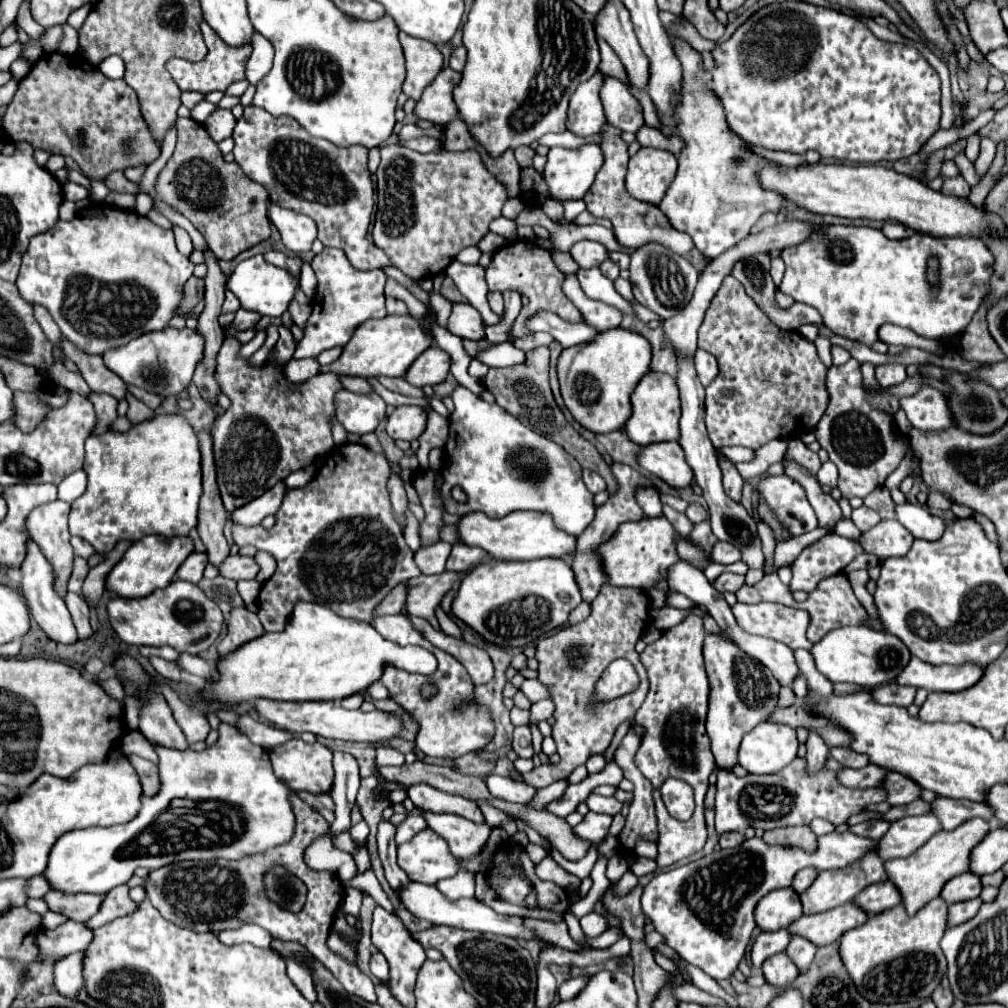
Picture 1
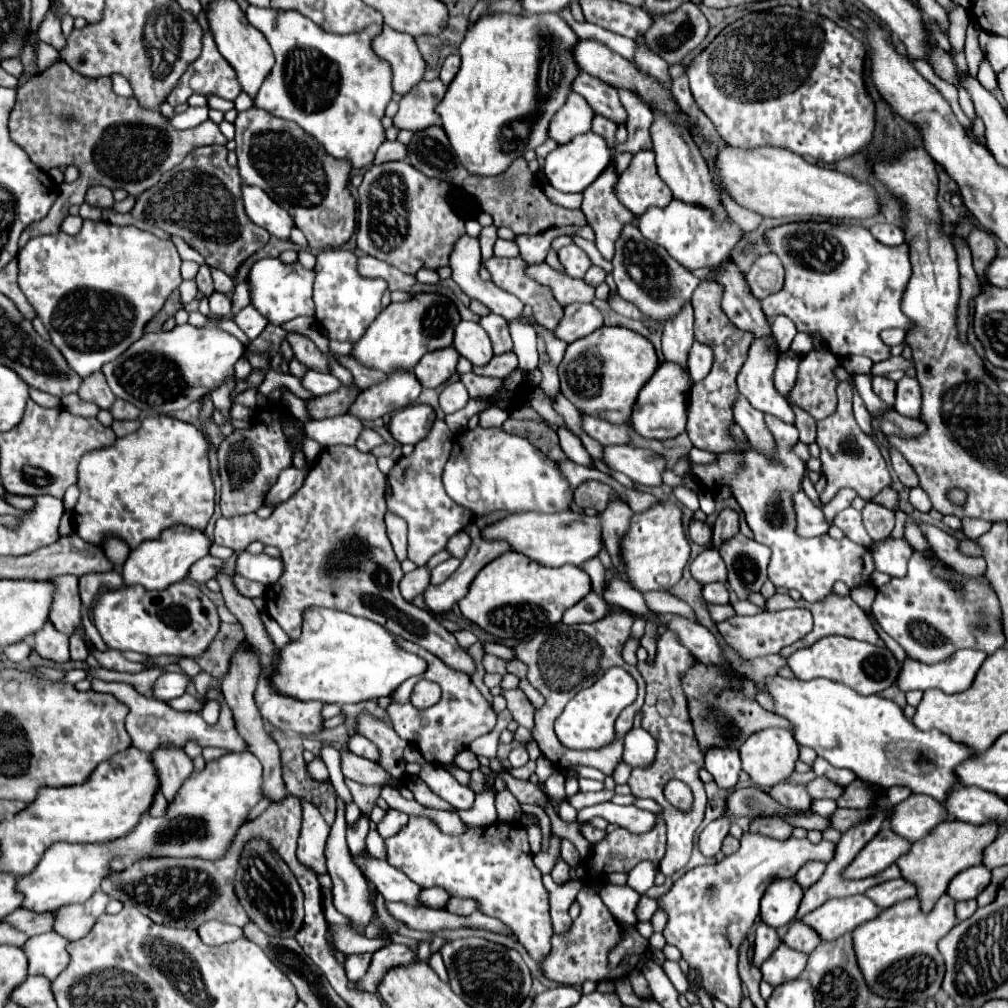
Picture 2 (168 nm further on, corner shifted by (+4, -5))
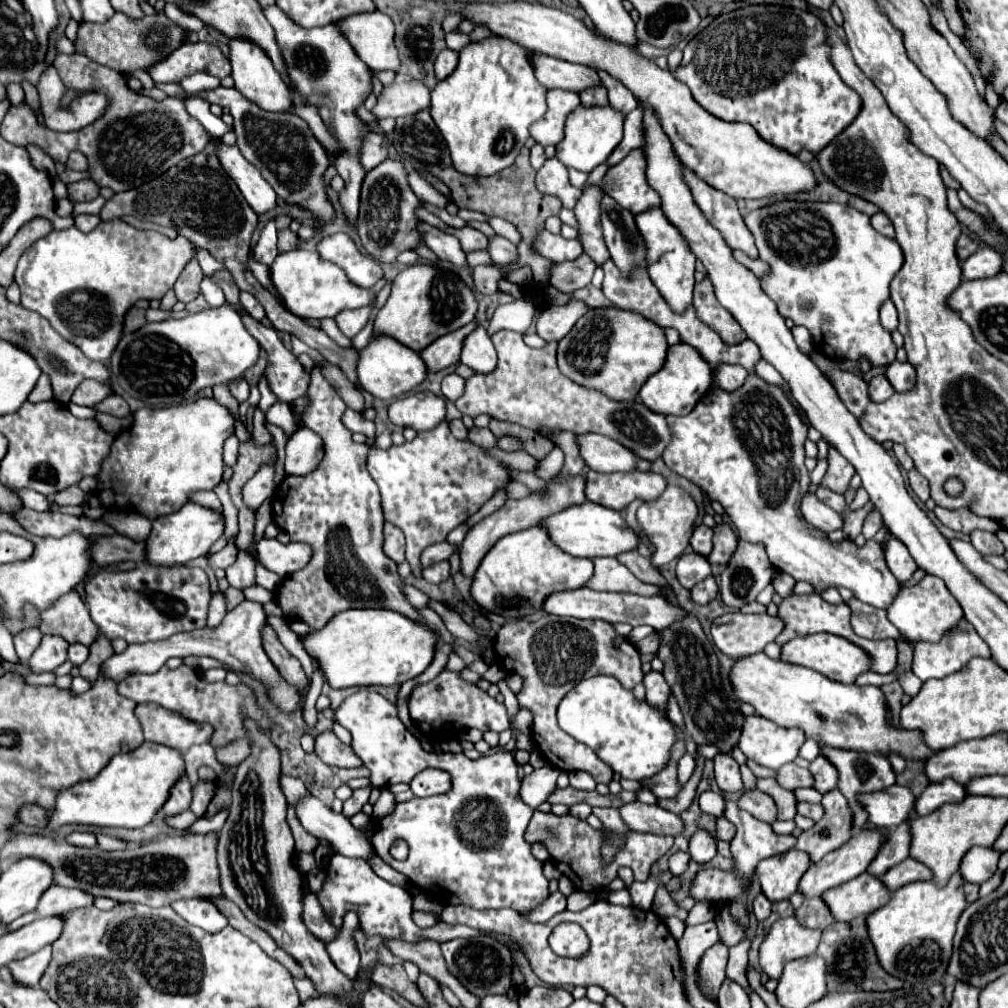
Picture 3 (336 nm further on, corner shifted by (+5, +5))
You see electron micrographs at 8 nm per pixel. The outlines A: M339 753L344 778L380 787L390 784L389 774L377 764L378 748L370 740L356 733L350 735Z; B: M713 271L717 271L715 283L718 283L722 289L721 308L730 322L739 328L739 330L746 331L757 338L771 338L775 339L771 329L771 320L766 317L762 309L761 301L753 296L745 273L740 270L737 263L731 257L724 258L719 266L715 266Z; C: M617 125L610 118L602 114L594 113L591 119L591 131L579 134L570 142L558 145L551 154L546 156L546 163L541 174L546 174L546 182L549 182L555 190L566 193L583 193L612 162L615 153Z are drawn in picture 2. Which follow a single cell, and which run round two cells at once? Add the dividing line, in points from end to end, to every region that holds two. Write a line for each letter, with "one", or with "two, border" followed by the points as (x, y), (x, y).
A: two, border (344, 747), (353, 753), (375, 760)
B: one
C: two, border (591, 131), (599, 134), (613, 153)

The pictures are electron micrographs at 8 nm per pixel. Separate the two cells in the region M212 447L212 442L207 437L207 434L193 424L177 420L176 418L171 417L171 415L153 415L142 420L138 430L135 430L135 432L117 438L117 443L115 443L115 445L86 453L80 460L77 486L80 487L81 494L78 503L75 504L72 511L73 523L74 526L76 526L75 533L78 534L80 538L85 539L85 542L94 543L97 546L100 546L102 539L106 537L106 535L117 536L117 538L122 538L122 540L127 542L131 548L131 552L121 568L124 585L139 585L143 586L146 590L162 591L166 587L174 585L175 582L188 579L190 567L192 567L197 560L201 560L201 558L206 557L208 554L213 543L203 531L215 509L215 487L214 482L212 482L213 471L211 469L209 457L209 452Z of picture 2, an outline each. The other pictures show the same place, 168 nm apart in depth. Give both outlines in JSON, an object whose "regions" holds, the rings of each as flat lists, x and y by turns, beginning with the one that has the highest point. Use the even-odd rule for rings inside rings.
{"regions":[[[153,415,142,420,135,432,117,438,115,445,84,454,78,466,77,486,81,494,72,511,75,533,97,546,106,535,117,536,134,549,172,526,186,525,204,531,215,509,209,457,212,447,207,434,193,424,171,415]],[[186,525,172,526,162,531,158,538,145,540,140,546,131,549,121,568,124,585,139,585,146,590,162,591,175,582,188,579,190,567,197,560,206,557,212,544,202,530]]]}

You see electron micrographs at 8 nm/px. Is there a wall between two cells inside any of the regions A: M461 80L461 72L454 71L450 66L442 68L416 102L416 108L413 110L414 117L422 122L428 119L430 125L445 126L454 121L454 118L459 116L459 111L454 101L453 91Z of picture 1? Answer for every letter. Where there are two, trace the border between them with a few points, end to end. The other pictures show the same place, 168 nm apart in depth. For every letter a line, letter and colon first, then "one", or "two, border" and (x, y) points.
A: one

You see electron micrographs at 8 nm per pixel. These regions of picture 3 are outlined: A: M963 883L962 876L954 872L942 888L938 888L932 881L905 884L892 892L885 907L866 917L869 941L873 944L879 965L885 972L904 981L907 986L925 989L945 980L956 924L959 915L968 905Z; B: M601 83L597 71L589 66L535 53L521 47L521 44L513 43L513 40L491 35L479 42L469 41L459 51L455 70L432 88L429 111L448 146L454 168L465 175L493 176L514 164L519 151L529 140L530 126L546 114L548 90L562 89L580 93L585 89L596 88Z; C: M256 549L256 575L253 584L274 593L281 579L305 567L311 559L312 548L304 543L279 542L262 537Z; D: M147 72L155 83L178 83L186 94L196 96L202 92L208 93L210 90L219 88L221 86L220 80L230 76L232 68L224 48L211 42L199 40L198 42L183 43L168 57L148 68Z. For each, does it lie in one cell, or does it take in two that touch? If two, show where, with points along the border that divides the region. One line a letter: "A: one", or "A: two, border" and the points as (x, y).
A: one
B: two, border (536, 53), (531, 59), (534, 75), (548, 89)
C: two, border (256, 563), (276, 573), (281, 578)
D: two, border (219, 81), (214, 75), (199, 72), (187, 75), (177, 82)

